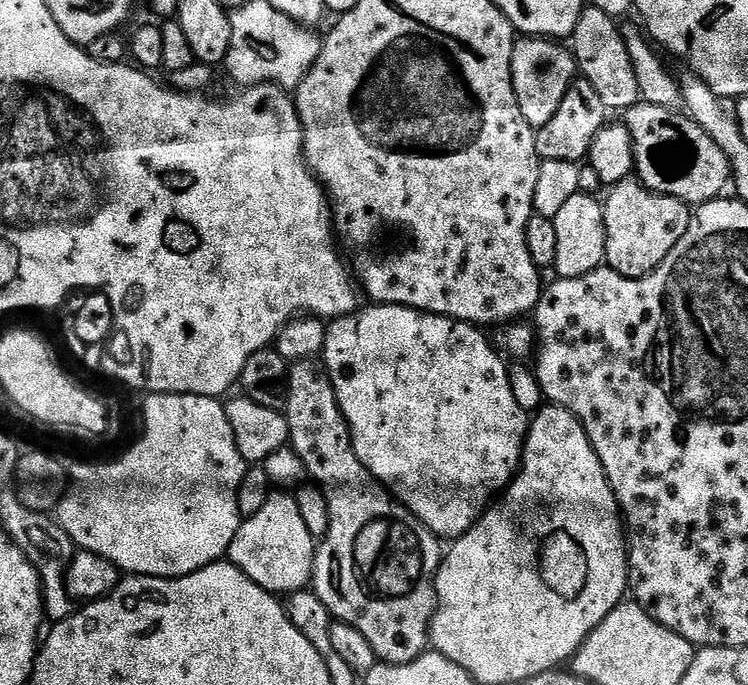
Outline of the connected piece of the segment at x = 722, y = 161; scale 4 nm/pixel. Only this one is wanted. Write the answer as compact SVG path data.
M641 102L623 113L622 122L630 130L636 163L634 172L644 187L663 196L678 198L689 206L719 200L725 195L724 187L727 184L729 187L732 180L732 167L726 154L722 154L722 146L718 146L718 142L714 142L714 138L710 138L710 134L706 134L706 130L683 111Z

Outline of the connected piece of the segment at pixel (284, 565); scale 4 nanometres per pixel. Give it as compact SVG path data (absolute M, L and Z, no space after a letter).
M273 494L258 514L247 517L234 534L234 542L228 548L227 559L246 578L273 594L291 594L307 589L312 582L316 565L317 541L312 539L306 522L298 510L298 502L292 494Z

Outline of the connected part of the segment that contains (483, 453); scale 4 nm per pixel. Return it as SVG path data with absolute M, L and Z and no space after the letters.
M376 304L368 307L372 308L364 306L351 316L333 319L327 325L328 333L322 353L322 363L330 374L338 406L348 423L354 454L358 454L358 462L362 462L362 466L370 470L372 477L399 504L406 506L410 514L417 516L434 535L444 542L454 541L475 526L477 520L483 516L484 509L497 499L498 494L503 493L519 472L520 461L524 458L524 439L528 437L529 413L524 413L524 408L512 389L512 380L508 377L507 366L504 365L505 357L492 349L491 342L480 333L483 331L477 325L435 316L429 312L419 312L417 308L403 308L397 304Z

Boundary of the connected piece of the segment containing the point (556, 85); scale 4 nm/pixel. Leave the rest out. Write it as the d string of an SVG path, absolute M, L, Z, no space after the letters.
M542 36L517 39L512 55L512 85L518 106L532 128L539 130L554 118L554 114L558 114L566 90L577 76L576 59L563 43Z

